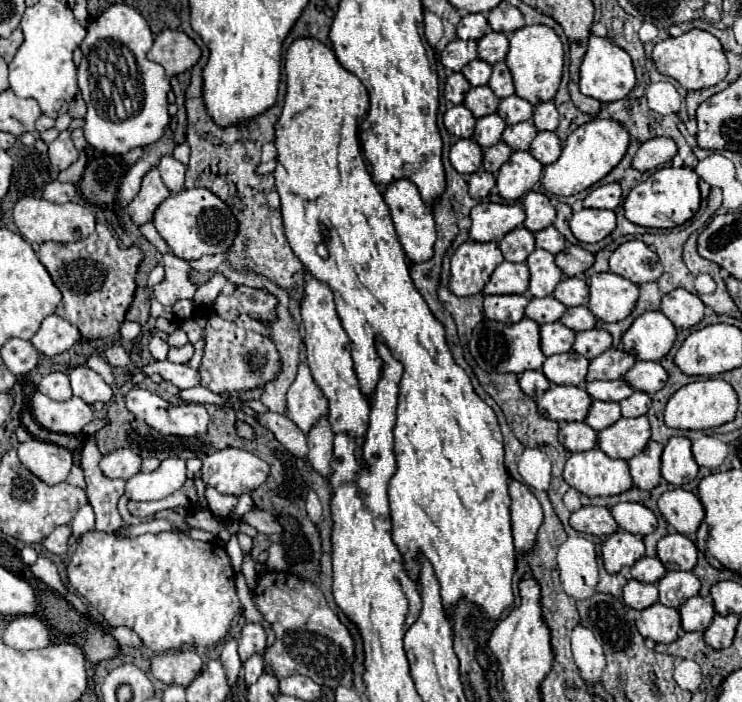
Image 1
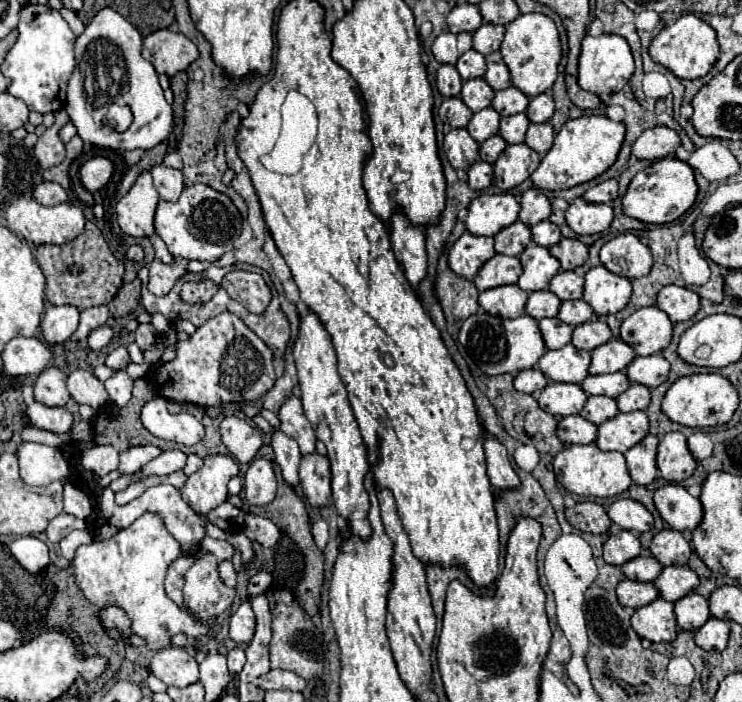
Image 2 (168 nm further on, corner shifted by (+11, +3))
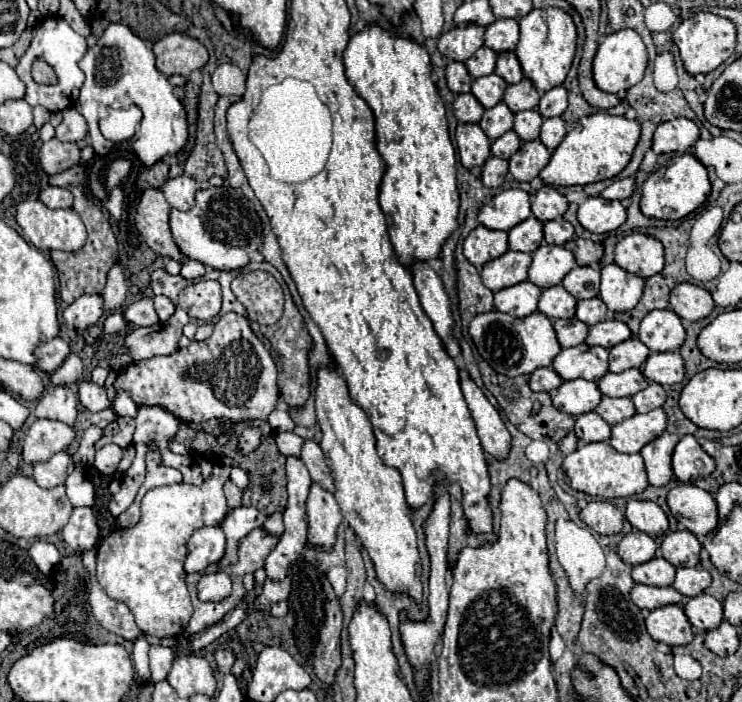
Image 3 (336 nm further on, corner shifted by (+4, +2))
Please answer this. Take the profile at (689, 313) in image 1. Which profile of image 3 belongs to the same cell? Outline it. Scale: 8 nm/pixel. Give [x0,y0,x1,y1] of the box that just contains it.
[670,282,714,320]

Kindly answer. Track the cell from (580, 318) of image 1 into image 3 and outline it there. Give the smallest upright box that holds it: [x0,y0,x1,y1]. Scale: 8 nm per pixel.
[576,298,606,326]

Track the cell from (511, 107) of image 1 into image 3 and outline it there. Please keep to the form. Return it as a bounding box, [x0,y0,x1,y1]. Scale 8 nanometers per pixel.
[504,78,540,112]

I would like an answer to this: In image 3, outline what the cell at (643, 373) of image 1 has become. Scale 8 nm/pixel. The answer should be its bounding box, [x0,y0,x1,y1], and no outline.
[642,352,684,386]

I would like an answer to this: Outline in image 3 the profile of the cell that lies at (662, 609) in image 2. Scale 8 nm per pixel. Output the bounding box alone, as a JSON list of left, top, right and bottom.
[646,606,694,646]

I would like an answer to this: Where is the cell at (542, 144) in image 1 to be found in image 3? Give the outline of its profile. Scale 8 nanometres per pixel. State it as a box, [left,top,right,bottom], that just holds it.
[540,116,566,150]

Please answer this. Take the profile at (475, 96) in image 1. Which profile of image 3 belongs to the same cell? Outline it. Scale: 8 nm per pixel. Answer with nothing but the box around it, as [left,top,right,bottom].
[472,74,506,108]

